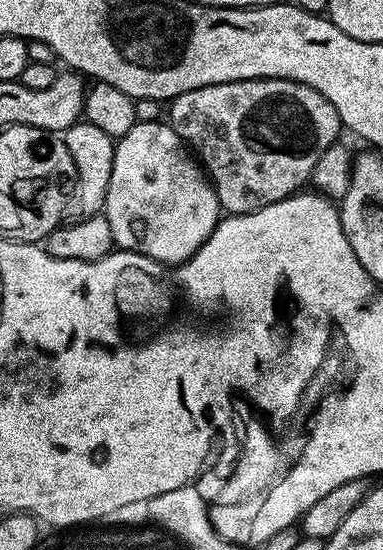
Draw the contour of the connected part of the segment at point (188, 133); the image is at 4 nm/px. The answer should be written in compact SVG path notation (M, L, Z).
M266 77L263 81L220 83L200 87L196 91L184 91L184 95L169 102L168 124L196 154L214 186L219 206L230 215L251 213L299 192L309 182L320 155L324 155L324 151L339 140L340 130L338 112L332 103L328 103L328 99L324 99L324 95L320 95L320 91L299 81L275 77Z

